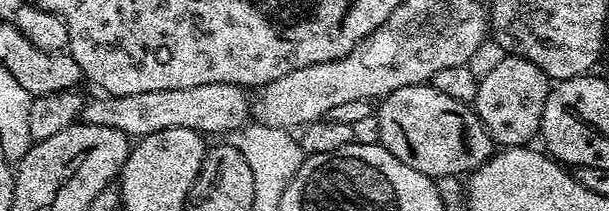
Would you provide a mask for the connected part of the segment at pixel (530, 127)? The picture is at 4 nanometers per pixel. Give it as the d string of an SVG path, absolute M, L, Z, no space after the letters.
M513 56L499 57L499 62L484 73L478 80L478 91L472 103L472 109L478 115L478 119L484 124L484 128L490 133L490 139L499 147L509 148L511 146L530 146L533 138L539 137L542 128L542 117L544 116L544 104L548 100L552 89L551 79L536 64L532 64L523 58Z

